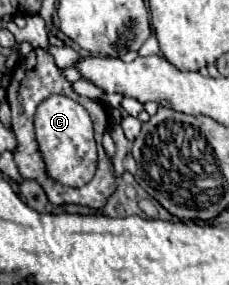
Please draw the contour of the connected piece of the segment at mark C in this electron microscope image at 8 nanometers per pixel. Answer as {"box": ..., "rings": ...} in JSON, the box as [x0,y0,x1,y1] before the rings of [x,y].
{"box":[33,94,97,188],"rings":[[[53,94],[37,106],[33,122],[35,122],[37,148],[45,162],[45,174],[69,188],[85,186],[93,178],[97,166],[93,124],[87,110],[73,98],[65,98],[63,94]]]}

